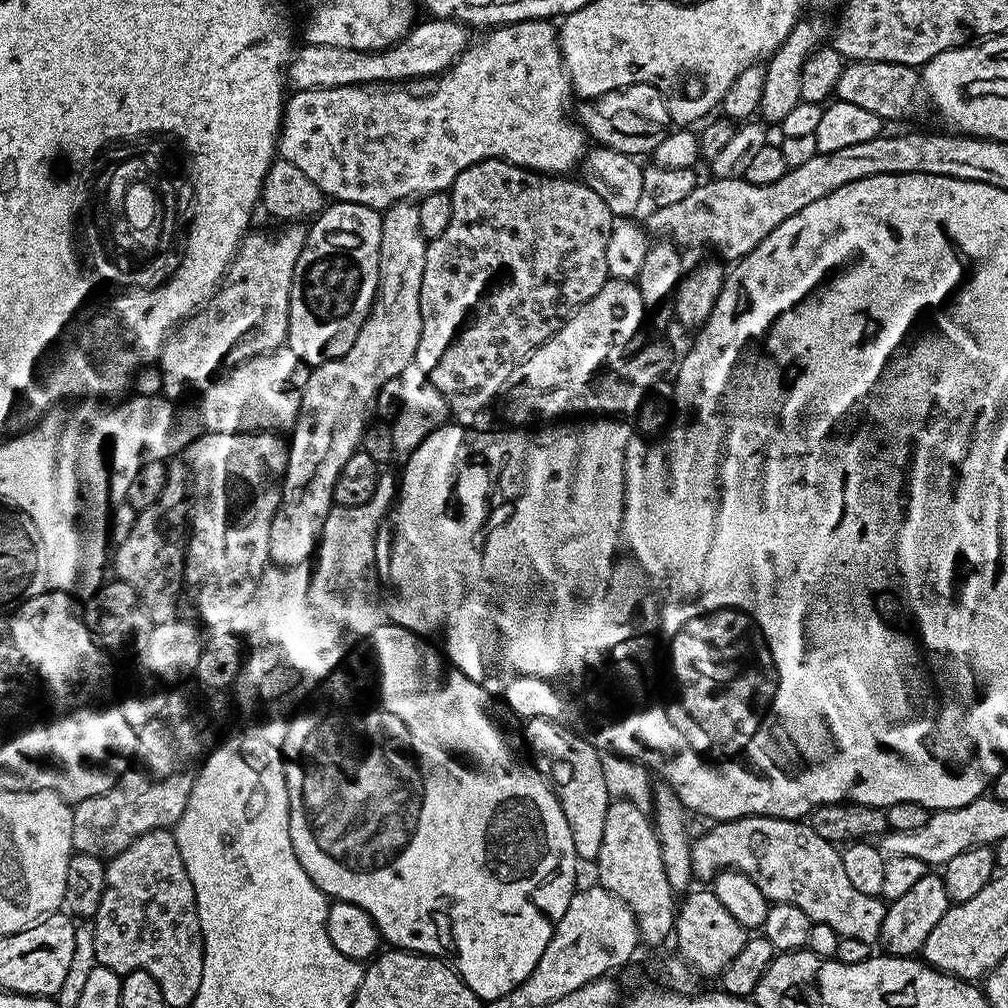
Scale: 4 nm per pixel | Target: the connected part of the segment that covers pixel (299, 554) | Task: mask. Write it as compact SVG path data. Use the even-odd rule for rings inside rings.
M415 203L393 204L383 217L380 285L376 300L362 330L358 330L358 338L354 338L354 346L350 346L342 358L317 364L309 371L300 413L290 429L292 440L288 444L284 484L280 487L274 522L270 522L268 547L269 561L281 568L311 561L316 545L320 543L328 511L334 507L334 482L338 482L338 474L342 474L342 466L346 466L350 454L360 448L382 382L400 377L416 358L418 338L422 334L422 270L426 266L428 246L418 226Z

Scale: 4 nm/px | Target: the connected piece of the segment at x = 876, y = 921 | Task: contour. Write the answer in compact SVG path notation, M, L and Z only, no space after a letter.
M747 816L741 820L721 820L711 827L709 832L704 832L697 840L695 837L691 841L692 875L697 881L711 882L716 879L717 872L725 870L741 872L750 878L750 882L754 882L754 886L758 886L758 890L762 890L764 897L771 903L798 906L798 910L811 918L813 924L830 926L830 930L841 937L858 938L871 945L879 941L885 901L880 896L860 893L848 881L840 857L841 849L826 842L826 838L818 838L808 823L773 816Z

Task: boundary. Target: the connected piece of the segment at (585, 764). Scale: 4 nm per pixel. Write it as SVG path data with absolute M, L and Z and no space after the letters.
M531 718L524 736L528 739L530 759L544 775L553 794L566 814L566 826L570 826L570 838L574 838L574 850L581 861L594 862L602 846L602 834L606 830L606 810L610 797L606 790L606 778L602 775L601 751L579 732L573 732L564 724L550 718Z

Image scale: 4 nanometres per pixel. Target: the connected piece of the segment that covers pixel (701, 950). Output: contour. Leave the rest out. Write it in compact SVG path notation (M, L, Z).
M689 891L677 907L674 941L676 940L676 948L680 951L677 952L679 959L683 960L693 973L700 975L701 972L704 976L716 978L738 954L738 950L746 946L750 932L727 913L726 906L718 902L715 892L696 891Z

